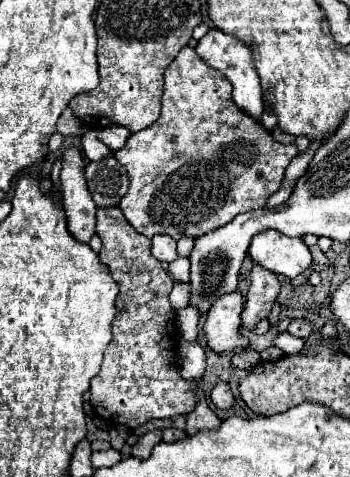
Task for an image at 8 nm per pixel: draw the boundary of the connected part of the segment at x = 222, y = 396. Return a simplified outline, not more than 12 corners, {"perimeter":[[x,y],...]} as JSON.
{"perimeter":[[216,383],[210,399],[218,409],[230,409],[234,401],[230,385]]}

